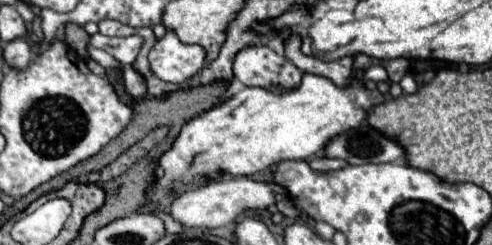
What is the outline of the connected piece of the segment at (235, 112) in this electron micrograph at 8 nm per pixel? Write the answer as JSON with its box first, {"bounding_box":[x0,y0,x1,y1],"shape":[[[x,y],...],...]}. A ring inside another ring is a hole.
{"bounding_box":[156,53,396,191],"shape":[[[358,53],[352,67],[354,81],[346,87],[338,87],[326,77],[304,73],[300,87],[284,91],[282,95],[262,87],[248,87],[233,79],[222,97],[222,105],[194,117],[182,127],[172,151],[160,159],[160,175],[164,175],[164,179],[160,179],[156,191],[170,189],[176,179],[202,183],[222,173],[254,175],[284,159],[306,159],[322,153],[334,137],[356,129],[366,119],[368,93],[370,107],[386,101],[380,91],[368,91],[356,77],[360,69],[366,71],[372,63],[396,69],[394,61],[380,61]]]}

